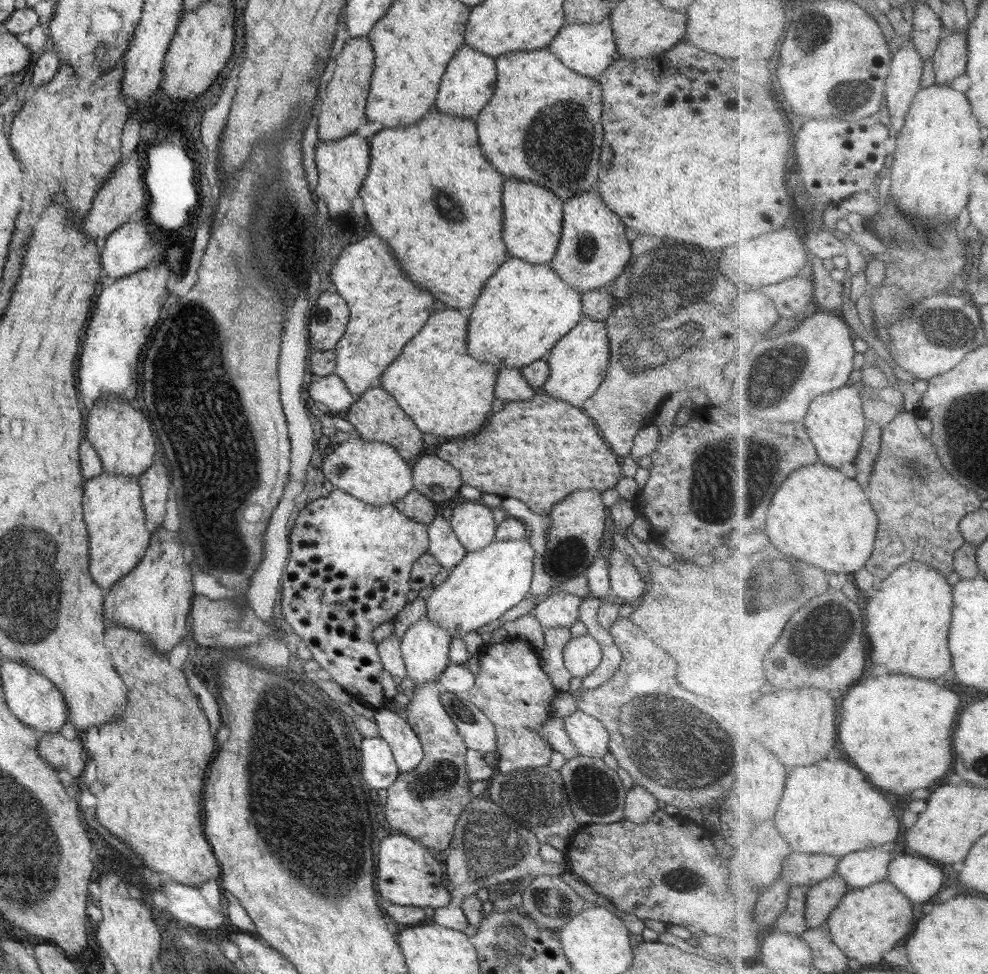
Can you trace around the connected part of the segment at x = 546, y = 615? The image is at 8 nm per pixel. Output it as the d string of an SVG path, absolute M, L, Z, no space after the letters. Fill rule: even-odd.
M564 591L548 596L532 610L543 627L568 627L578 620L582 597Z

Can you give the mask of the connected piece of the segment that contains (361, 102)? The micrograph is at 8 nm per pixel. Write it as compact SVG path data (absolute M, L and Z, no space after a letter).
M367 35L350 38L336 58L336 69L332 80L328 82L325 97L319 101L316 108L318 140L338 140L348 134L356 133L358 126L366 122L366 100L369 94L370 80L374 72L374 49Z

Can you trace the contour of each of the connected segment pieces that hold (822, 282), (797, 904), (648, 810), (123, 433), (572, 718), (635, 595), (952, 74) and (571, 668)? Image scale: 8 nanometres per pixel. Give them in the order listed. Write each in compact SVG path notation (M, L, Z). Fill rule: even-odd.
M812 257L814 272L812 276L816 281L816 304L819 310L841 311L844 306L843 282L837 281L833 272L824 266L824 259Z
M802 885L793 887L790 892L790 900L788 900L788 908L782 912L782 916L774 926L774 931L802 936L807 930L810 930L806 914L810 889L811 887Z
M637 785L629 789L624 802L624 821L644 824L658 811L658 799L644 787Z
M94 402L86 418L86 438L80 444L80 468L84 480L101 473L112 475L142 475L156 459L156 436L146 414L132 404Z
M577 710L563 720L578 756L602 758L609 753L609 732L594 716Z
M614 545L608 560L611 596L624 604L636 602L646 592L646 583L632 560Z
M969 31L948 32L934 58L936 84L952 85L952 82L967 74L970 64Z
M592 635L572 637L564 647L560 659L574 678L588 677L602 662L600 643Z

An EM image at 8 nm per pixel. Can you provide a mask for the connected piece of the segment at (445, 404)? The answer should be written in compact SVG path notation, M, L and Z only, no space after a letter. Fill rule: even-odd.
M458 310L434 312L430 320L424 324L424 328L404 346L402 356L398 356L398 360L384 370L377 382L398 401L400 408L412 418L423 433L435 434L440 441L464 438L468 432L477 432L489 418L488 414L493 412L494 386L499 370L492 364L480 362L476 357L468 355L466 334L468 316L464 316Z

